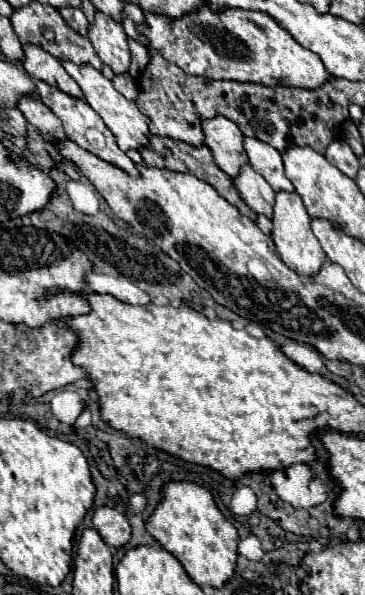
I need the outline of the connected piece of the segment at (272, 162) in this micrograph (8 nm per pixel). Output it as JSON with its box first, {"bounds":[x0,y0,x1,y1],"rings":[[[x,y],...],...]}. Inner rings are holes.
{"bounds":[243,138,293,192],"rings":[[[243,138],[243,148],[247,152],[251,168],[255,172],[259,172],[273,186],[273,190],[285,190],[285,192],[293,190],[293,188],[285,188],[281,154],[273,146],[269,146],[257,138]]]}

